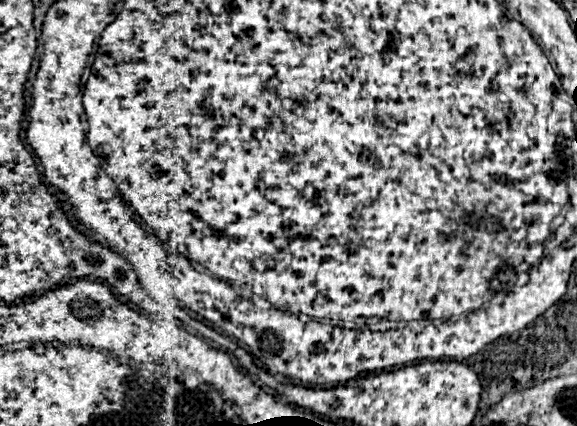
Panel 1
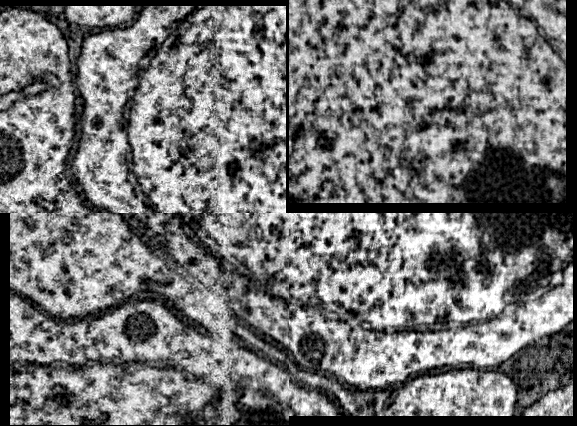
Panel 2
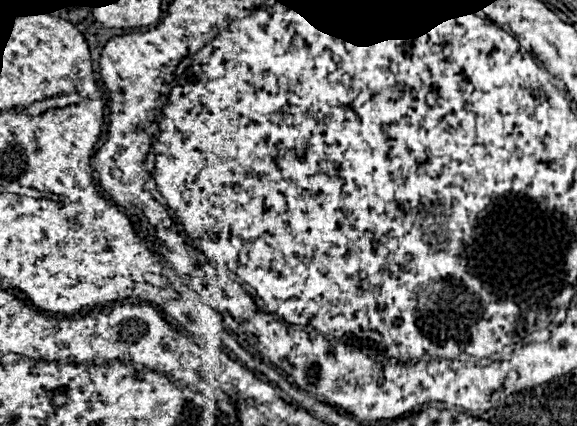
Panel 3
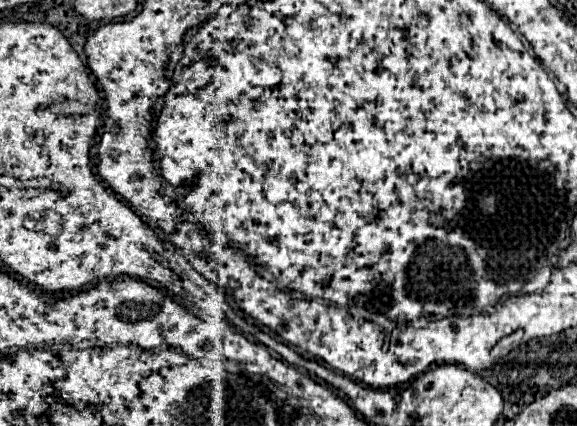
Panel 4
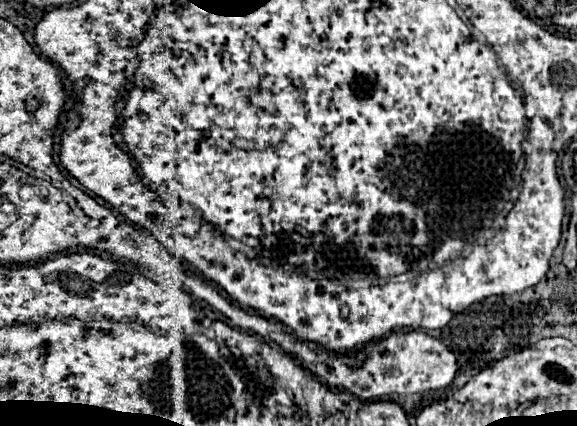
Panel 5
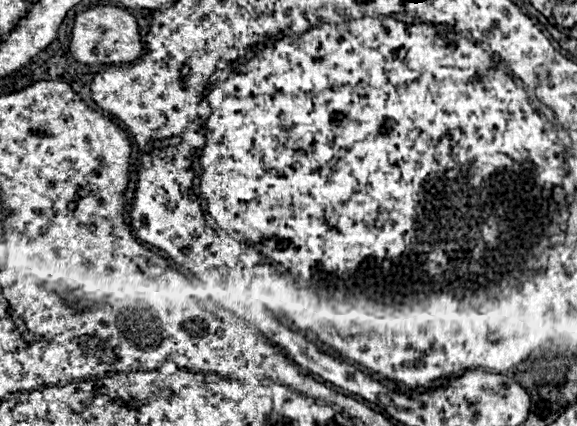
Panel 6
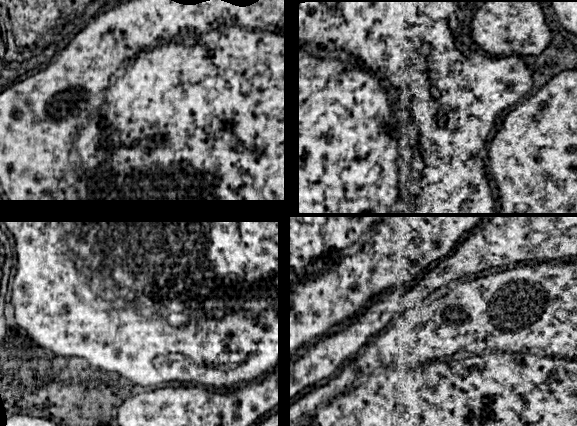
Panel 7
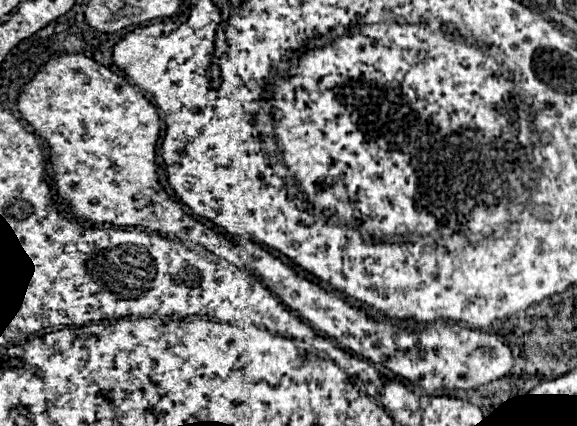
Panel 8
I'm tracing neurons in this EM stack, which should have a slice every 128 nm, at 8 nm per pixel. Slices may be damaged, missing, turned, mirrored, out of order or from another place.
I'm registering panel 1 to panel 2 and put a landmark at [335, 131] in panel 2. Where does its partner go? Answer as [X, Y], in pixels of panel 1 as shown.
[305, 121]

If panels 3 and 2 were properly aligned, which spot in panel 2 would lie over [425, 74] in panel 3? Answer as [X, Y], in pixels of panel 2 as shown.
[396, 32]

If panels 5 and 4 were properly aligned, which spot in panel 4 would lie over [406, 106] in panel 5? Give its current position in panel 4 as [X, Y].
[456, 137]

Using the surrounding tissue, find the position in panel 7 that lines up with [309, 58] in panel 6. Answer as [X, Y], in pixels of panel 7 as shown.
[313, 61]

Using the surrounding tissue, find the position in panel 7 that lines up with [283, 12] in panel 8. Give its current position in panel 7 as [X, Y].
[356, 50]

